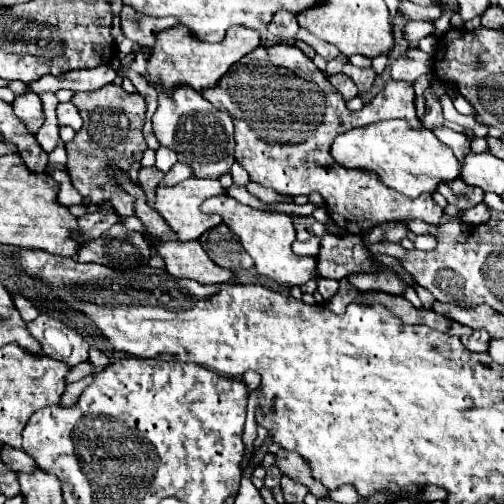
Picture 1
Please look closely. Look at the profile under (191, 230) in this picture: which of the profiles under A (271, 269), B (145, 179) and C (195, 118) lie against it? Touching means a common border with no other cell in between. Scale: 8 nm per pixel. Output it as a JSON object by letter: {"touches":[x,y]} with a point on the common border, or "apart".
{"A":{"touches":[212,213]},"B":{"touches":[154,195]},"C":{"touches":[205,177]}}

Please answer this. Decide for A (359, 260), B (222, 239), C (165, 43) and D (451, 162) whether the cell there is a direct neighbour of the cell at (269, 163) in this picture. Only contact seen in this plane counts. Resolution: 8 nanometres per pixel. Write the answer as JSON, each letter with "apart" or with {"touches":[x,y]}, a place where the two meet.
{"A":{"touches":[355,234]},"B":"apart","C":{"touches":[216,84]},"D":{"touches":[367,169]}}

